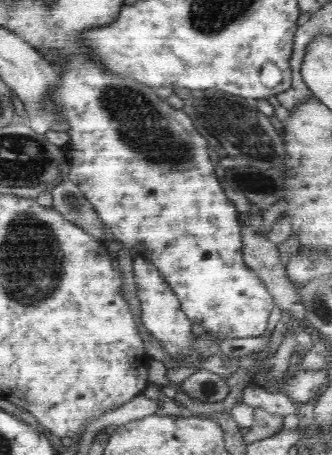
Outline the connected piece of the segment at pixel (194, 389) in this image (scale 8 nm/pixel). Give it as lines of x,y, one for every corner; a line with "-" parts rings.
201,369
180,383
179,389
188,397
204,401
204,403
218,403
218,401
226,399
230,393
226,379
222,379
212,371

